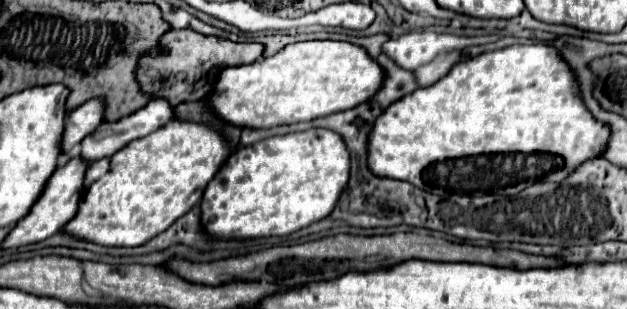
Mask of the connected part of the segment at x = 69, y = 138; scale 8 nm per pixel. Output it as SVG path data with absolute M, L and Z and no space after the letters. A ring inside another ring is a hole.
M90 100L88 104L82 104L74 112L68 114L68 120L64 124L64 140L60 142L62 156L59 157L57 168L67 164L72 158L80 154L80 140L92 134L102 122L104 122L104 104L102 100Z

